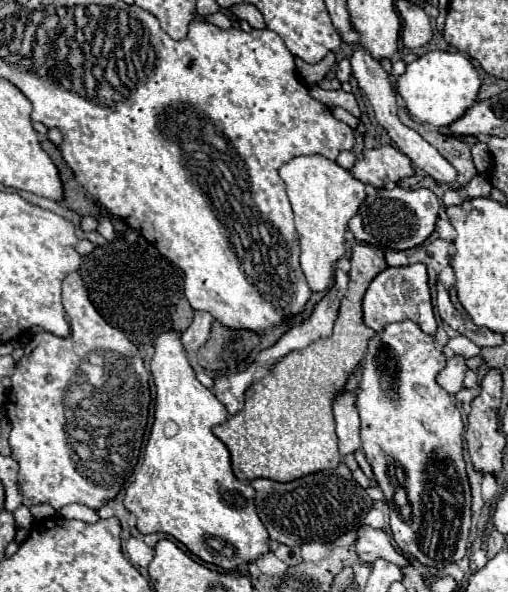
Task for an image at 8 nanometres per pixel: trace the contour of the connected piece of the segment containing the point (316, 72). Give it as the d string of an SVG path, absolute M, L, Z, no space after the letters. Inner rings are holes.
M329 53L325 55L325 59L321 59L315 65L309 65L305 61L301 61L299 57L295 57L295 65L297 65L297 73L301 75L301 79L305 83L319 83L325 79L325 75L331 71L331 67L337 63L337 55Z

